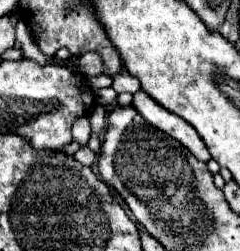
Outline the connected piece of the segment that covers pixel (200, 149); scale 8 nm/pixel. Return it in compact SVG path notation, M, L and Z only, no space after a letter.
M143 90L135 92L133 106L149 124L153 124L161 132L173 136L175 140L179 140L189 152L193 152L193 156L197 160L201 160L201 162L211 160L209 150L205 150L205 142L201 142L201 136L193 130L193 126L187 124L183 118L169 114L169 110L165 110L157 102L153 102L153 98L149 98L149 94L145 94Z

